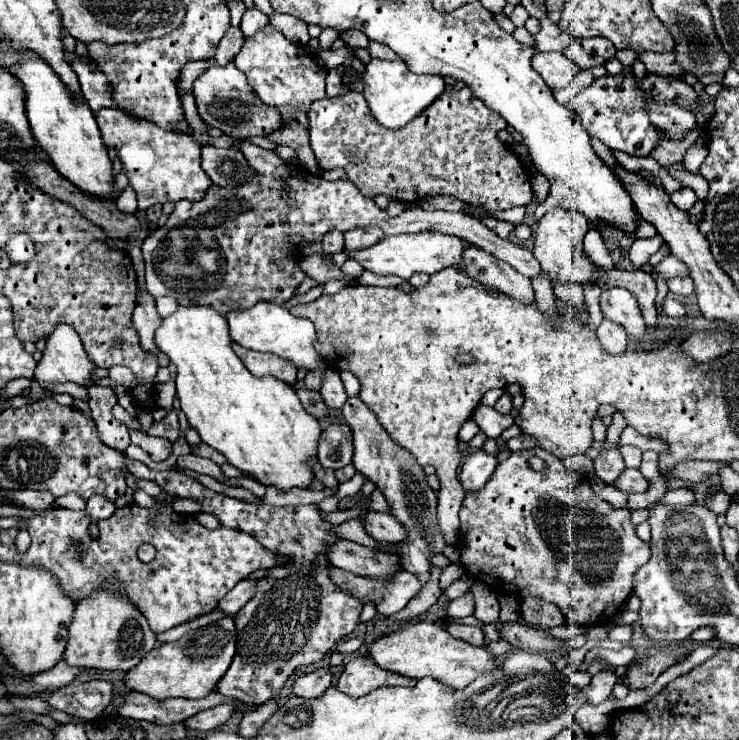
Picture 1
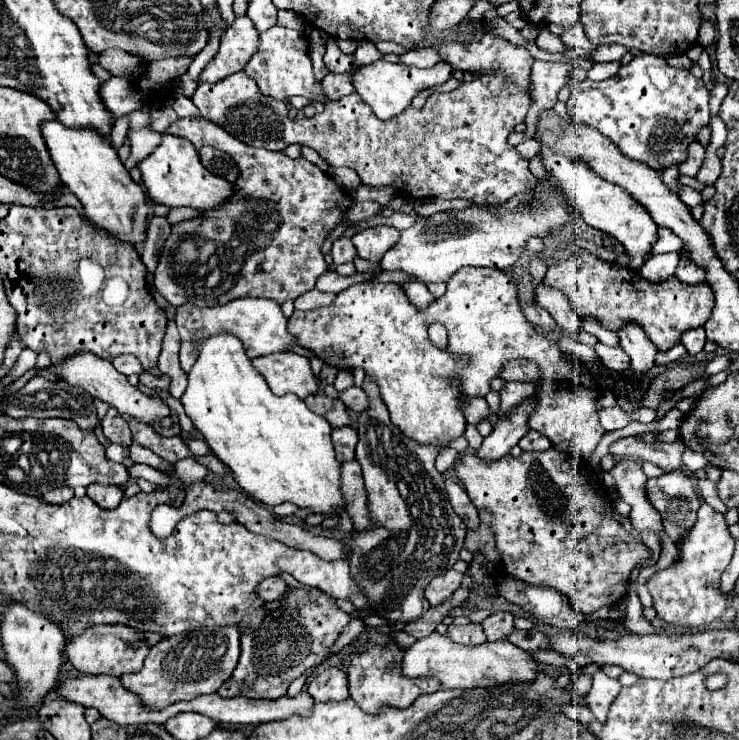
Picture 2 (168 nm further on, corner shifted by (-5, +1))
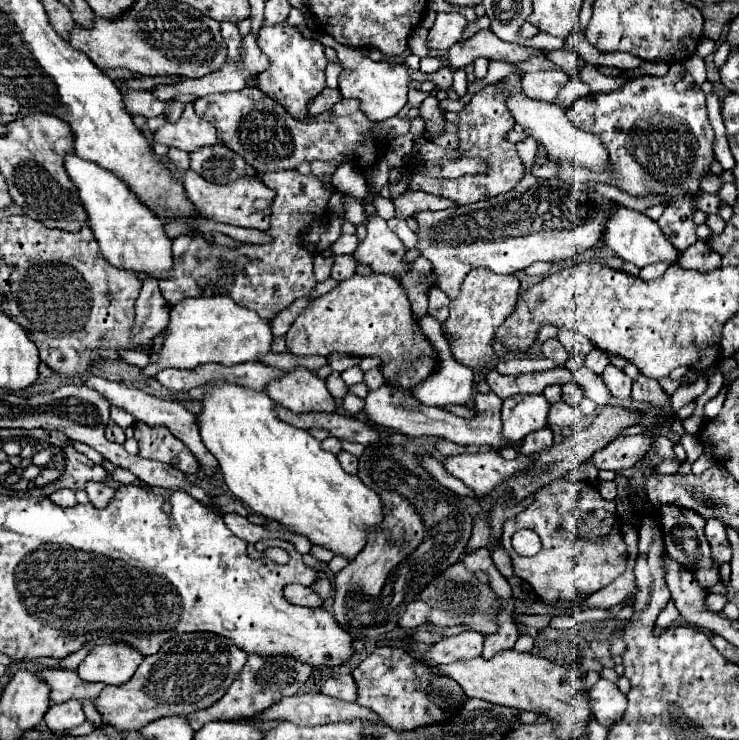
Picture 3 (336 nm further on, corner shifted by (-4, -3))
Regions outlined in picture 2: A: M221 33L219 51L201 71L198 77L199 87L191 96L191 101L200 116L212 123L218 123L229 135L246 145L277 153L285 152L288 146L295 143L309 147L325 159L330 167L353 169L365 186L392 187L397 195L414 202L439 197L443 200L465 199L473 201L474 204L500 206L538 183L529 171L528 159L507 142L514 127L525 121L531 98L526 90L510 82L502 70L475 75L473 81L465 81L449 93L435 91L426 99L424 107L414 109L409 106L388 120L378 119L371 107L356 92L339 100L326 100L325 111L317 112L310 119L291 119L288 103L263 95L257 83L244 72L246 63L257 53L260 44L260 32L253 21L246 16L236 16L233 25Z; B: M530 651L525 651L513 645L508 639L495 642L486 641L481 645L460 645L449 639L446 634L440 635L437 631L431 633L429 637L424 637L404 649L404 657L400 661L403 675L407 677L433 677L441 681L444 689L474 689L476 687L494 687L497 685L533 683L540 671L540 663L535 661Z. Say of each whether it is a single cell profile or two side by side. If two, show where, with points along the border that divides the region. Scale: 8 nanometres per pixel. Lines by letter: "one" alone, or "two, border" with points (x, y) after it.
A: two, border (243, 71), (238, 70), (216, 82), (201, 82), (199, 84)
B: one

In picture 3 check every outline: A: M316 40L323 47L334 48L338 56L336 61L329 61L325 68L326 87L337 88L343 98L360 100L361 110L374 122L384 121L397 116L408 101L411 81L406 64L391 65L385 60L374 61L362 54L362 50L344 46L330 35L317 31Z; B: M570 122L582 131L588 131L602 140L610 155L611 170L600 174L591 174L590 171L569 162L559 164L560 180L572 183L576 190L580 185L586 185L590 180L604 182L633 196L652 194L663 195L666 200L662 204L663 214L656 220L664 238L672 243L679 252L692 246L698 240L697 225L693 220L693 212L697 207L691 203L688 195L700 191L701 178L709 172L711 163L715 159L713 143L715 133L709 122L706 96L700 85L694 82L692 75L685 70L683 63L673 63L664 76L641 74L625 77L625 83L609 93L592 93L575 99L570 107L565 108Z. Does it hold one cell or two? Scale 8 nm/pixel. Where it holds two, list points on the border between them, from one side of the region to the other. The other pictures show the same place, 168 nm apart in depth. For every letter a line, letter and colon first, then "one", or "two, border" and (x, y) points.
A: two, border (338, 59), (341, 70), (337, 88)
B: one

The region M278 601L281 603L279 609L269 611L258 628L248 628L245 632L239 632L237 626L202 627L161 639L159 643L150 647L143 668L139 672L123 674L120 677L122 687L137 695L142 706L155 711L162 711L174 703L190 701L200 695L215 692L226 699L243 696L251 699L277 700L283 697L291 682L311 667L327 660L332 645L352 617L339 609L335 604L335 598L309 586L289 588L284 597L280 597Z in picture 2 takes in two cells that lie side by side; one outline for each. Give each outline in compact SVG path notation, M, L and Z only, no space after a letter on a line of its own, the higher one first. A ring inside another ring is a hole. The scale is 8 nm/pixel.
M309 586L289 588L278 601L281 606L268 612L261 627L240 632L240 659L230 678L216 691L219 696L268 700L283 697L291 682L327 660L332 645L352 619L339 609L335 598Z
M237 626L228 627L202 627L184 631L173 637L161 639L159 643L150 647L149 654L145 657L143 668L137 673L123 674L120 677L121 685L127 691L137 695L142 706L155 711L178 703L180 701L190 701L200 695L210 695L215 693L233 674L240 659L240 632Z

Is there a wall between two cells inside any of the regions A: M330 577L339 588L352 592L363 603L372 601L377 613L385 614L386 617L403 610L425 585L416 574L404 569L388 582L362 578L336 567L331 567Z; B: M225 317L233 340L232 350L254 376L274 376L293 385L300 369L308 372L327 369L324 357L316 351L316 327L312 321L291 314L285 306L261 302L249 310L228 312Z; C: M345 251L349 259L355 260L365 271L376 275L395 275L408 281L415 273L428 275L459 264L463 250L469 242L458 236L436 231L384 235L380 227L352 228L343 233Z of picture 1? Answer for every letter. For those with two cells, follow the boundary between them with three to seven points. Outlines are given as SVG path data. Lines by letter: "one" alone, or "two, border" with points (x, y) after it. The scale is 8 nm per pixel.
A: one
B: two, border (233, 342), (236, 341), (246, 348), (275, 353), (286, 359), (298, 370)
C: two, border (384, 237), (367, 247), (345, 250)

